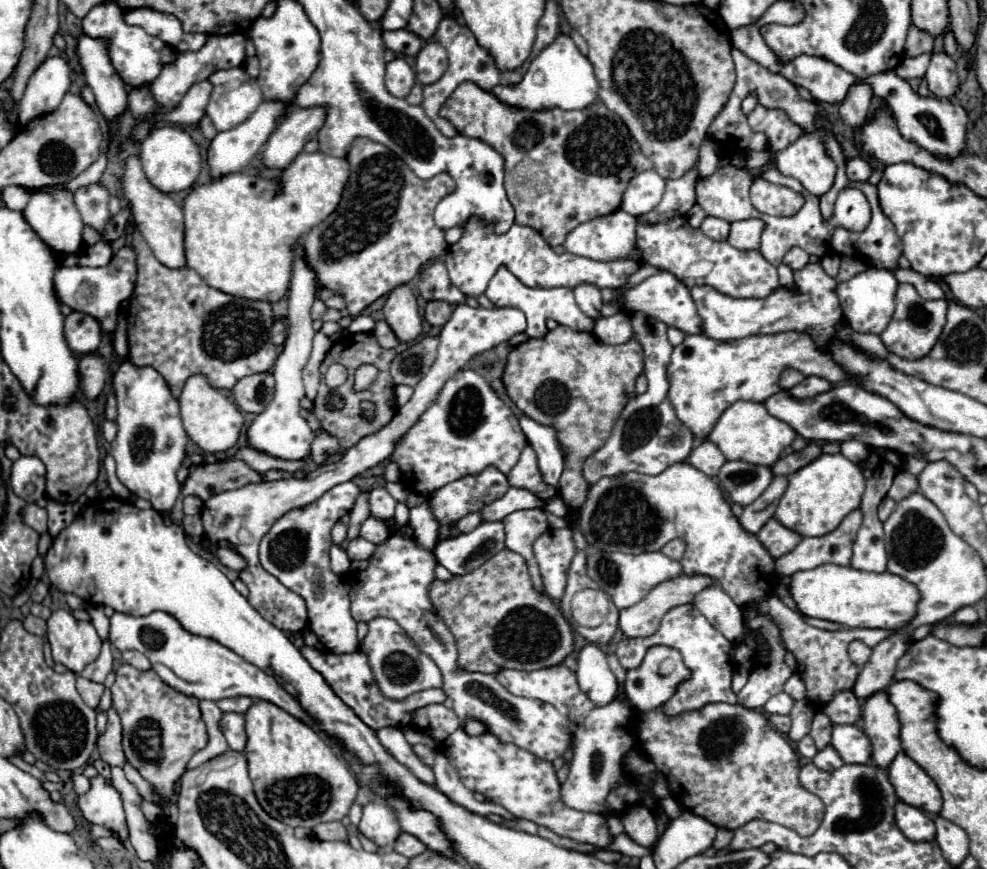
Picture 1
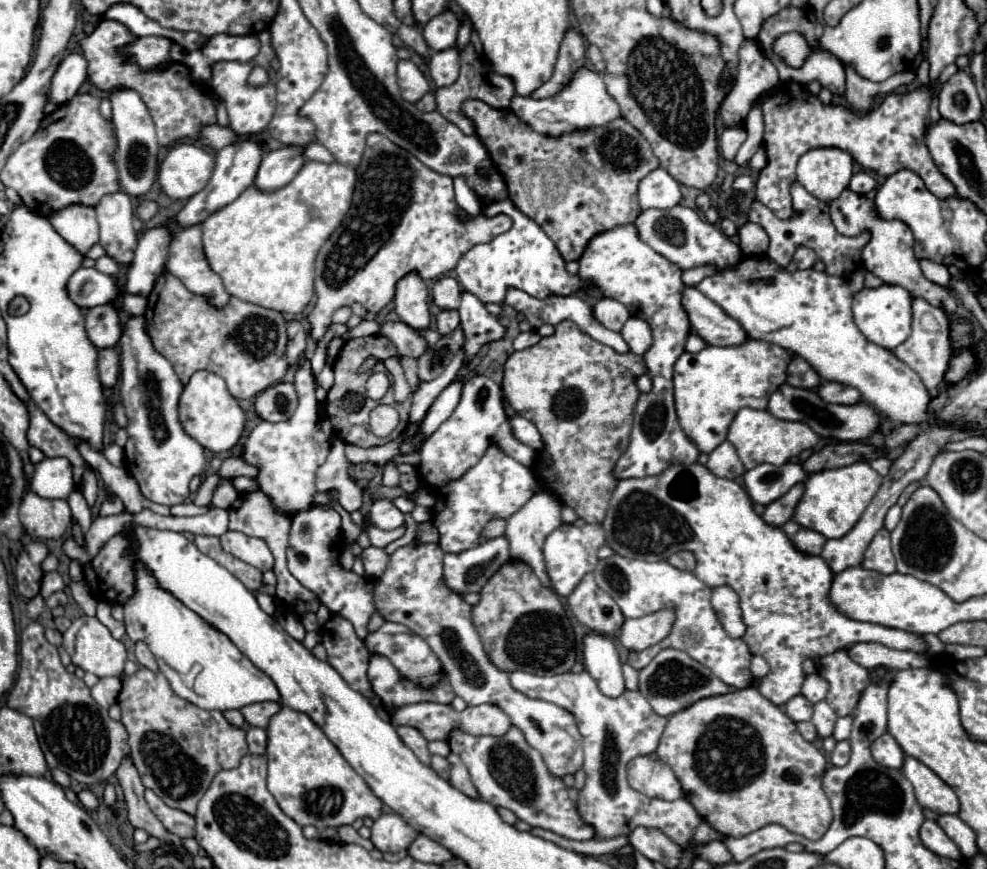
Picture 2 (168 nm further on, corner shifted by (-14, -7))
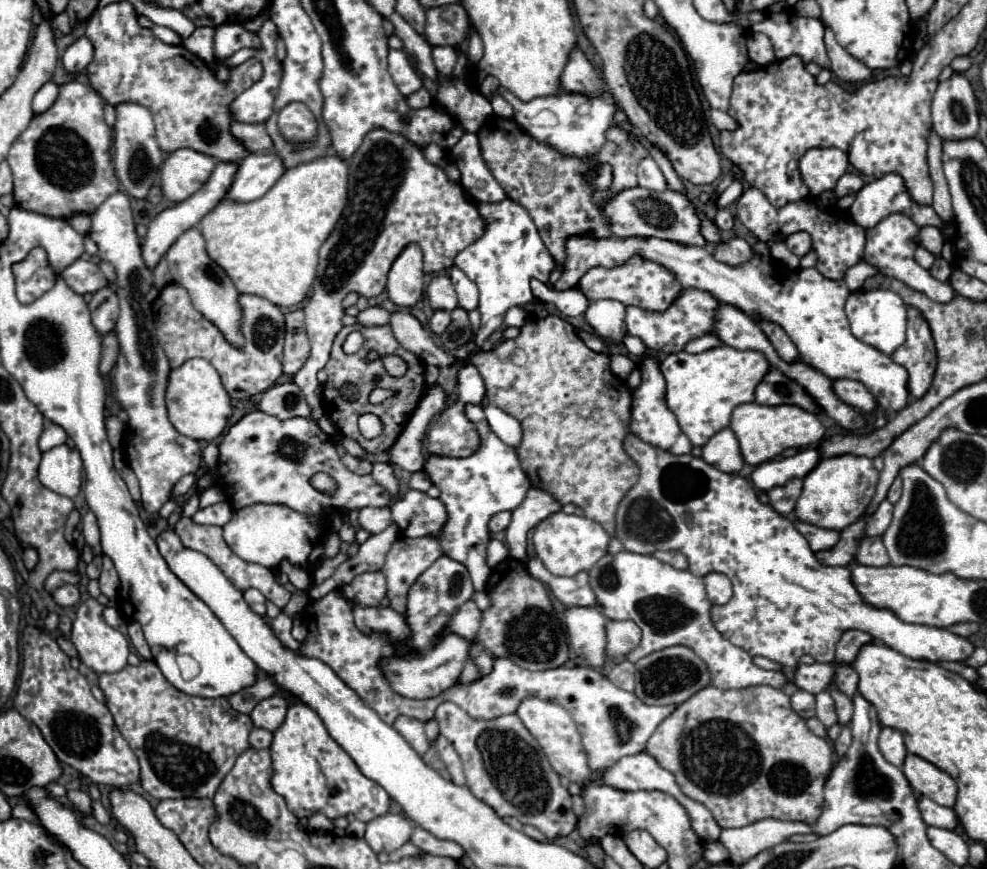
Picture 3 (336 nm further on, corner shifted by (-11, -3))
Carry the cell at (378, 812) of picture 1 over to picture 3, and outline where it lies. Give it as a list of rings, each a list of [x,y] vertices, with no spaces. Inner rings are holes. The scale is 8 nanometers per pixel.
[[[385,813],[367,823],[365,841],[375,853],[381,853],[381,851],[391,853],[409,841],[413,827],[415,827],[413,821],[407,819],[405,815]]]

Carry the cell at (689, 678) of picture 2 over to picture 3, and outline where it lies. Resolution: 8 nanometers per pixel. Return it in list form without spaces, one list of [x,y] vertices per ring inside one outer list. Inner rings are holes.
[[[667,647],[667,649],[655,651],[639,659],[635,663],[635,669],[637,669],[635,695],[647,705],[679,705],[711,683],[707,665],[689,647]]]

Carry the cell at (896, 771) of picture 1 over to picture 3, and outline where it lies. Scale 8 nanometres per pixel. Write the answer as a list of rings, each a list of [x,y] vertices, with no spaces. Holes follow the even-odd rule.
[[[907,755],[905,763],[903,763],[903,773],[909,781],[909,785],[933,799],[935,803],[943,805],[943,807],[953,807],[955,799],[957,799],[957,785],[955,781],[941,769],[937,769],[933,763],[917,757],[917,755]]]

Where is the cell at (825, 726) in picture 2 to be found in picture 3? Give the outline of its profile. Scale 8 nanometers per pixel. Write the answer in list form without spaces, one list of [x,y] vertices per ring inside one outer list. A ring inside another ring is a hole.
[[[821,691],[815,695],[817,699],[817,719],[825,725],[831,727],[837,723],[837,713],[835,713],[835,701],[831,699],[829,691]]]

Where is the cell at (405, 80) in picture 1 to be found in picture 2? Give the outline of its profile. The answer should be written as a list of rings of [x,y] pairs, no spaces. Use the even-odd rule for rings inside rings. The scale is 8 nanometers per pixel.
[[[398,61],[396,77],[398,77],[402,97],[410,103],[416,103],[430,89],[426,77],[422,75],[422,71],[412,61]]]

